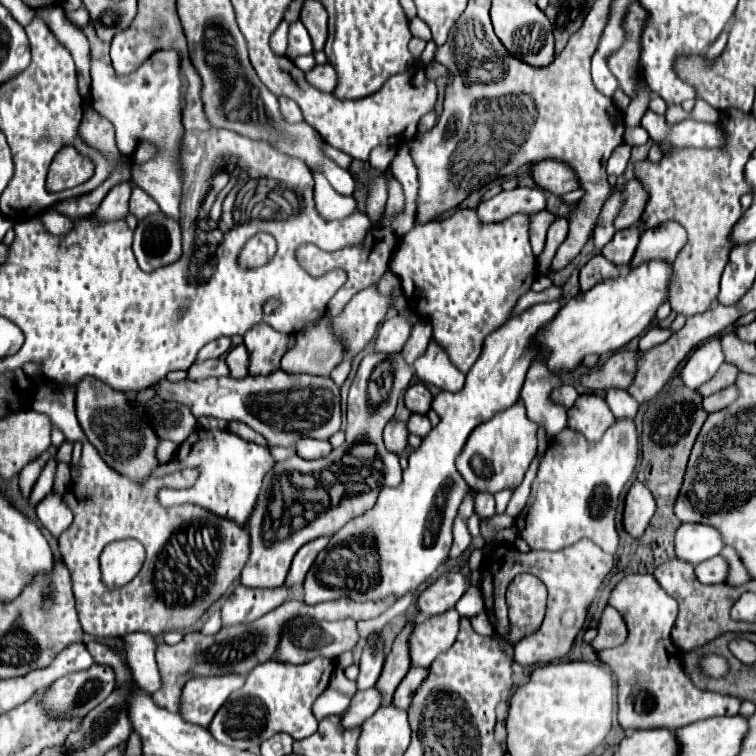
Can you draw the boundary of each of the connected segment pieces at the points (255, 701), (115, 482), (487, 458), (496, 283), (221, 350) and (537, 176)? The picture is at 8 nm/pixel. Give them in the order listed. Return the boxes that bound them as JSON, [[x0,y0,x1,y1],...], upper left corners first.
[[210,657,334,749],[60,441,250,639],[456,401,538,493],[390,209,536,373],[198,337,230,361],[532,159,580,195]]

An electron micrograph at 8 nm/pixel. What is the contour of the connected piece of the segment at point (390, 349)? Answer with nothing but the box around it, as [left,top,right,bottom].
[374,317,416,353]

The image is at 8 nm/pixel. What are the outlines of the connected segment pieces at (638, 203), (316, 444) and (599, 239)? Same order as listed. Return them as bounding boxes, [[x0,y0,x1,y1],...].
[[614,183,648,229],[294,437,332,459],[594,225,614,249]]

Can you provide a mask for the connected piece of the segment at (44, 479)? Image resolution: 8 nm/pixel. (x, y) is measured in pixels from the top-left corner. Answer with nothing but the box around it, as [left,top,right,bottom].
[30,459,57,505]

